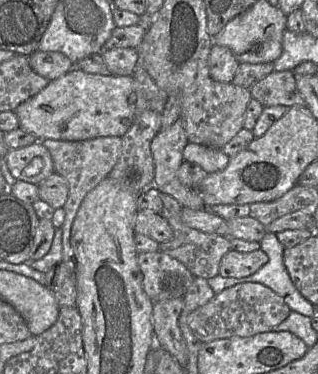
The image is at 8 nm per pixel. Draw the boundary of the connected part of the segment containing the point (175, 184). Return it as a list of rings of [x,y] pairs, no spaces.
[[[181,116],[170,127],[156,134],[150,145],[154,160],[153,186],[160,193],[175,198],[182,207],[204,209],[205,204],[195,189],[185,187],[177,177],[177,171],[184,162],[183,150],[187,143]]]

